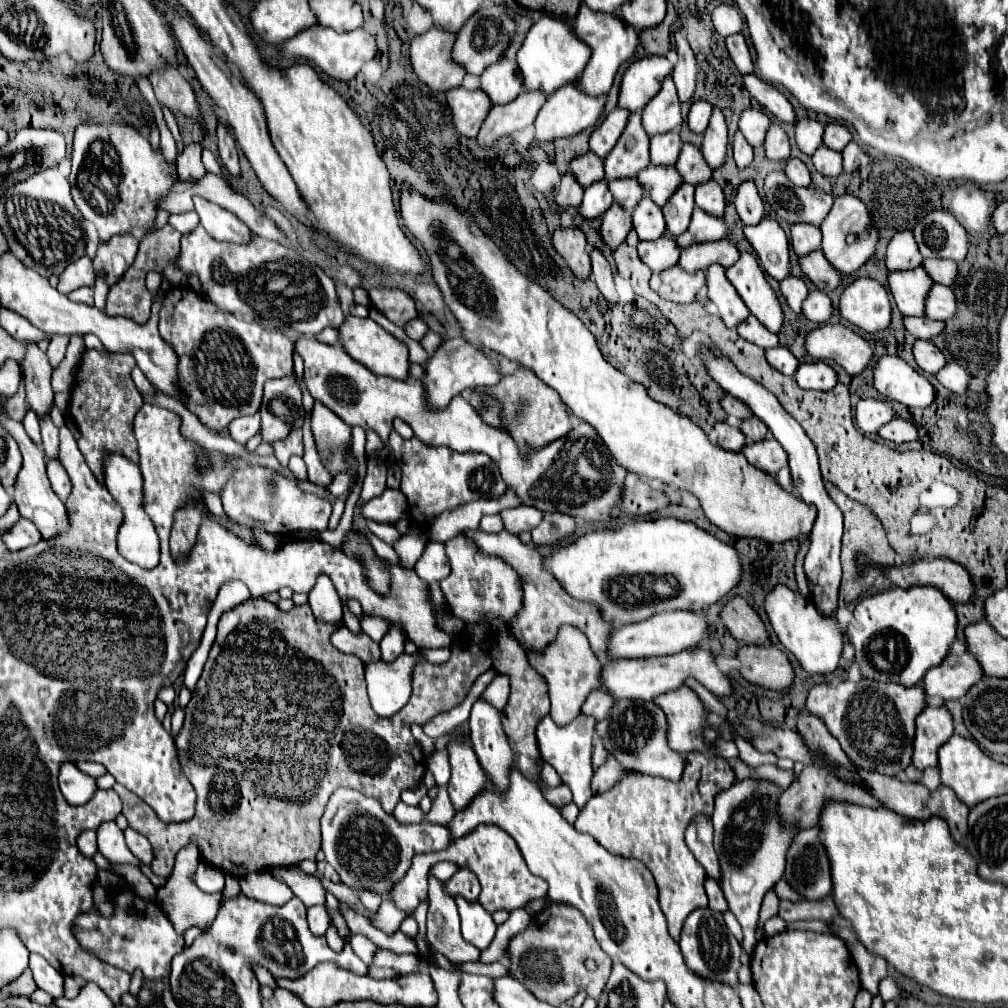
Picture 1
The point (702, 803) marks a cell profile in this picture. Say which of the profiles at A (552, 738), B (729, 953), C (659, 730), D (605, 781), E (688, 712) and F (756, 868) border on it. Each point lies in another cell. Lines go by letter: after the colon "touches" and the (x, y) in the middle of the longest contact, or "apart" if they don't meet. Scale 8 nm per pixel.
A: touches (587, 803)
B: touches (687, 917)
C: touches (662, 776)
D: touches (613, 785)
E: touches (697, 751)
F: touches (716, 796)

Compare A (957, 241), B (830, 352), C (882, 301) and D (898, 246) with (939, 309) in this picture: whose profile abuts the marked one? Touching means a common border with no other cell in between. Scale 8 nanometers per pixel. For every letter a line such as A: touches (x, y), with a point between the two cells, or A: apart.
A: apart
B: apart
C: apart
D: apart

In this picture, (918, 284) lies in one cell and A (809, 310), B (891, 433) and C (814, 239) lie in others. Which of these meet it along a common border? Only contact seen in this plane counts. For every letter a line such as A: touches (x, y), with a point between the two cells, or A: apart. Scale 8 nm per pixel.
A: apart
B: apart
C: apart

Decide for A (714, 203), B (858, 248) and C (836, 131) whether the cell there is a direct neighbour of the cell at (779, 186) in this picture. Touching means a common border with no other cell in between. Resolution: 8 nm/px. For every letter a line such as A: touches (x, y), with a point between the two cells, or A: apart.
A: apart
B: touches (829, 210)
C: apart

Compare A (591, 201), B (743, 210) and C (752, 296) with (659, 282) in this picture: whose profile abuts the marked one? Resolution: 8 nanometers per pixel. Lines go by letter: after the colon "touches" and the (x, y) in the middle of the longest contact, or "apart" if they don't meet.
A: apart
B: apart
C: apart

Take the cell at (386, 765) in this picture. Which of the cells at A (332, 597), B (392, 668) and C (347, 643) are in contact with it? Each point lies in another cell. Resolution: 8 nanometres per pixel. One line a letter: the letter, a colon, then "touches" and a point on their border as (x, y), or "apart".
A: touches (321, 620)
B: touches (402, 706)
C: touches (341, 651)

